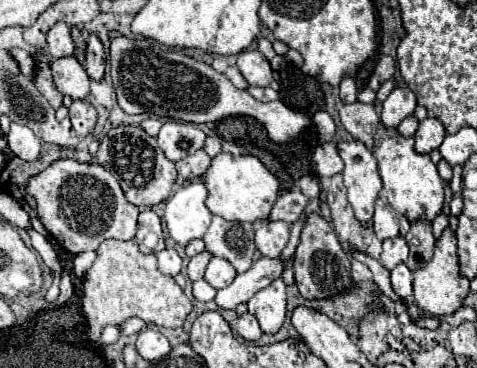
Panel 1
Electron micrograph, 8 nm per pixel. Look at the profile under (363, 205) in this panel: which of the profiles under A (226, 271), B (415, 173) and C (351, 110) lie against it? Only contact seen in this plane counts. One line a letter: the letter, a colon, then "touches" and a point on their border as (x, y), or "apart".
A: apart
B: touches (378, 170)
C: touches (362, 142)

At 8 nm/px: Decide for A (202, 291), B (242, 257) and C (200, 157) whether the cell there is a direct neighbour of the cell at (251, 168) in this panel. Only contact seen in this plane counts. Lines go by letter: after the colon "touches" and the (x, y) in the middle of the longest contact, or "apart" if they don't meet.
A: apart
B: touches (234, 220)
C: touches (207, 168)

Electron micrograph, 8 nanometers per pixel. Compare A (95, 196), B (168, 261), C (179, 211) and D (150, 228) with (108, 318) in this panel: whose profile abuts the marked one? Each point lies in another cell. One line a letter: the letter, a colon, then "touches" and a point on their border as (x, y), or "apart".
A: touches (114, 238)
B: touches (160, 269)
C: apart
D: touches (141, 250)

